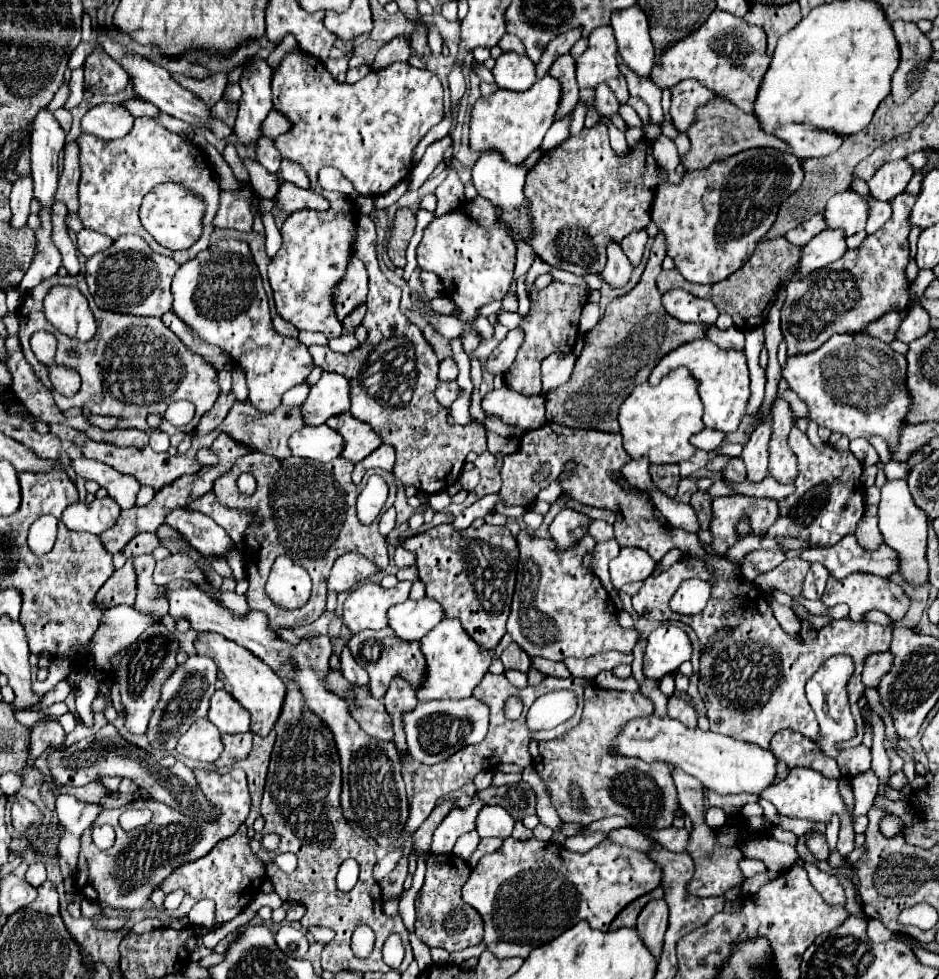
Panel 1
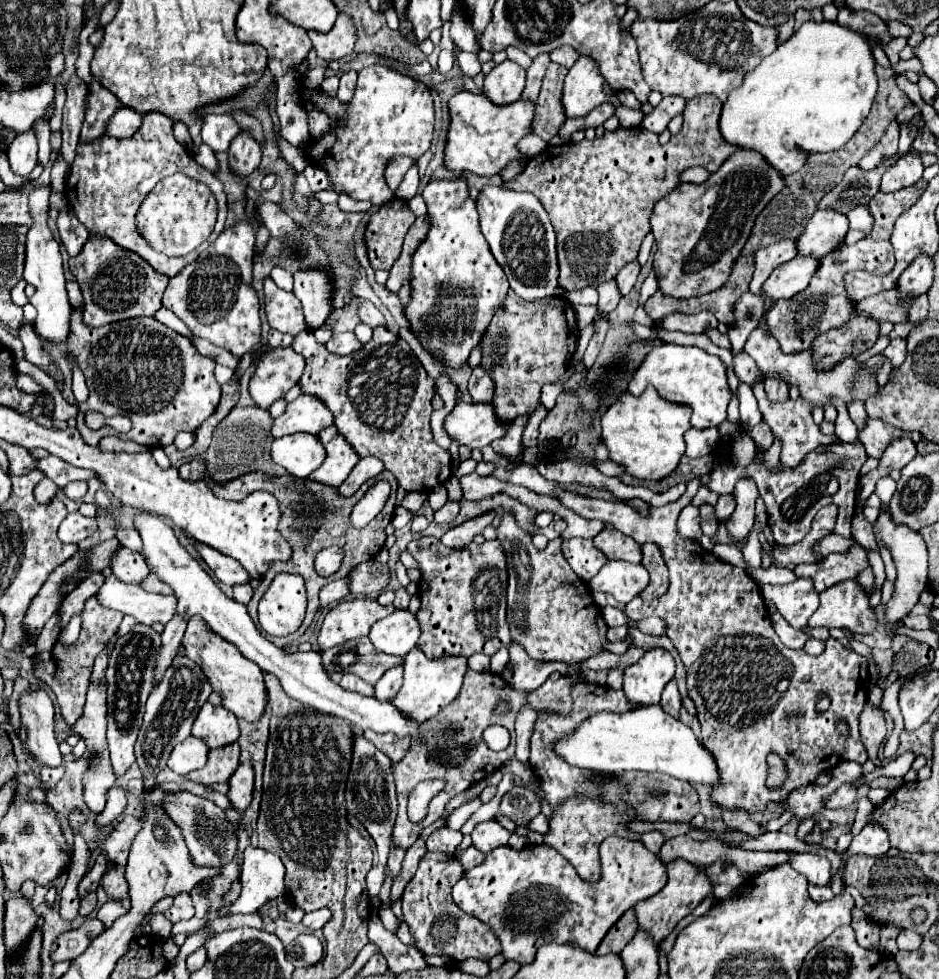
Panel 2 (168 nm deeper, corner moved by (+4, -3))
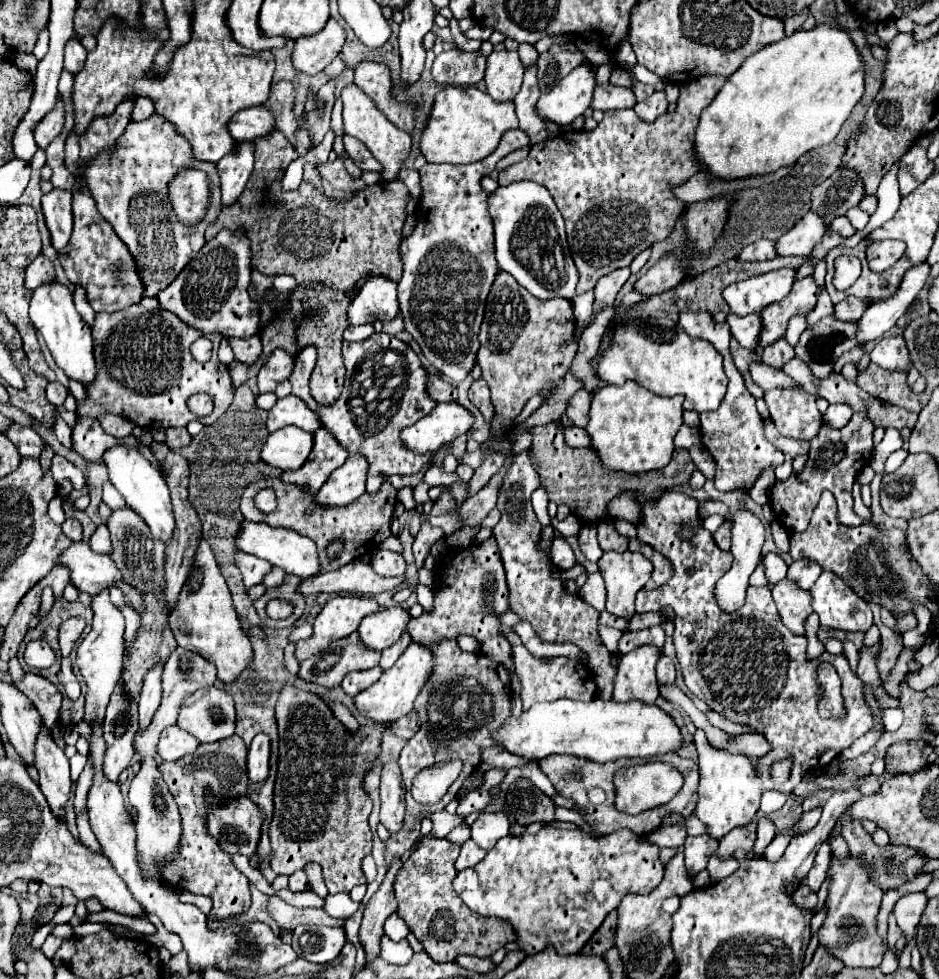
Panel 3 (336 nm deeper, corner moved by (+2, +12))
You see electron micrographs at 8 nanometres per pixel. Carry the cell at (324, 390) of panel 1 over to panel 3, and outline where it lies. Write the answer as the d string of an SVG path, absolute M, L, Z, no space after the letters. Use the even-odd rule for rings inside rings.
M289 394L289 396L277 400L277 404L269 410L267 428L269 428L269 432L275 432L289 424L299 426L301 430L313 434L321 426L321 418L299 396Z

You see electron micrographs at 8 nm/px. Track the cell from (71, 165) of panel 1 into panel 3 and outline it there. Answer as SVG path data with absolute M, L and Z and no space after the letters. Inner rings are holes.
M73 36L67 44L65 44L65 64L63 68L67 72L71 72L73 76L77 76L85 64L85 56L87 56L87 48L81 44L79 36Z

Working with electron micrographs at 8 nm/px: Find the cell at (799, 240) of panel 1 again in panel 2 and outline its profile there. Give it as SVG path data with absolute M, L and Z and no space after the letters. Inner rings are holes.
M793 239L779 241L775 245L755 251L755 275L751 281L751 293L755 293L755 295L761 293L761 285L767 281L767 277L773 273L773 269L787 263L795 255L797 255L797 247L795 247Z

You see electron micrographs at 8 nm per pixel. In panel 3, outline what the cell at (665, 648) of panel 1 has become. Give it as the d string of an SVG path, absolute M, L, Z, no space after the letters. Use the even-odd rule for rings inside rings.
M643 644L619 660L619 670L615 676L613 700L643 700L655 702L659 696L659 682L655 666L663 652L657 646Z

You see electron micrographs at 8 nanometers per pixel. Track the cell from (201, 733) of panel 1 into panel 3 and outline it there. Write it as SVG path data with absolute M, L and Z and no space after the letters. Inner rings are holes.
M171 726L171 728L163 730L157 752L163 760L179 760L187 754L193 754L197 750L197 746L199 746L199 740L195 740L195 736L191 736L183 728Z

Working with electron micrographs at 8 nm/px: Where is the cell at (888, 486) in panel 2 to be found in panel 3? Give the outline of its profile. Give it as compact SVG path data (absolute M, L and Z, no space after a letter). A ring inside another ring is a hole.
M899 449L890 454L885 462L884 471L886 474L893 473L901 464L904 462L905 458L908 456L909 452L903 449Z

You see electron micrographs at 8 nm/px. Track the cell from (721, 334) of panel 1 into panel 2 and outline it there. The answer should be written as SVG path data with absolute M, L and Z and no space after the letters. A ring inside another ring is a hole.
M743 351L733 359L733 365L735 365L735 375L739 377L739 381L747 383L747 385L753 385L755 381L763 379L761 375L761 369L753 363L753 359L749 359L749 355L745 355Z

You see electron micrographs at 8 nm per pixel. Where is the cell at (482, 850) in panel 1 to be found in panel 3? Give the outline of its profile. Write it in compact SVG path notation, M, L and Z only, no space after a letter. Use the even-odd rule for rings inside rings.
M469 838L469 840L465 840L465 842L461 844L461 854L459 854L459 858L457 858L455 868L457 868L457 870L469 868L469 866L481 862L481 860L485 858L485 854L487 854L487 852L483 852L483 848L479 848L479 846Z

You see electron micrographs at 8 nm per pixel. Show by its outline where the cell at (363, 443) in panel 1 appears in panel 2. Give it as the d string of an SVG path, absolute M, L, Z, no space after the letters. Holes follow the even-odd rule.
M333 425L321 431L317 439L321 439L327 457L323 465L317 471L313 471L313 475L309 475L307 479L325 483L329 487L339 487L351 473L351 467L359 461L359 455L351 449L349 443L345 443L345 439L341 439Z

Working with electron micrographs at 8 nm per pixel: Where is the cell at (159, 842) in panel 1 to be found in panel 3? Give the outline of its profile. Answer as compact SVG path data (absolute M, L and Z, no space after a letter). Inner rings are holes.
M257 734L247 754L247 778L249 782L259 784L267 778L267 772L269 772L269 736Z

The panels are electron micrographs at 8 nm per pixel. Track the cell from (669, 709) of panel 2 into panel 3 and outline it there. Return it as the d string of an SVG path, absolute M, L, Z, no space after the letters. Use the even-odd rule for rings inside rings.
M661 656L657 666L657 678L661 684L675 684L675 664L669 656Z

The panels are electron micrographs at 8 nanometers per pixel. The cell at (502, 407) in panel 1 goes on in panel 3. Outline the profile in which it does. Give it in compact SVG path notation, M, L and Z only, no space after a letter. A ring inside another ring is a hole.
M459 402L437 404L431 414L403 430L403 444L413 452L435 452L475 424L475 414Z

